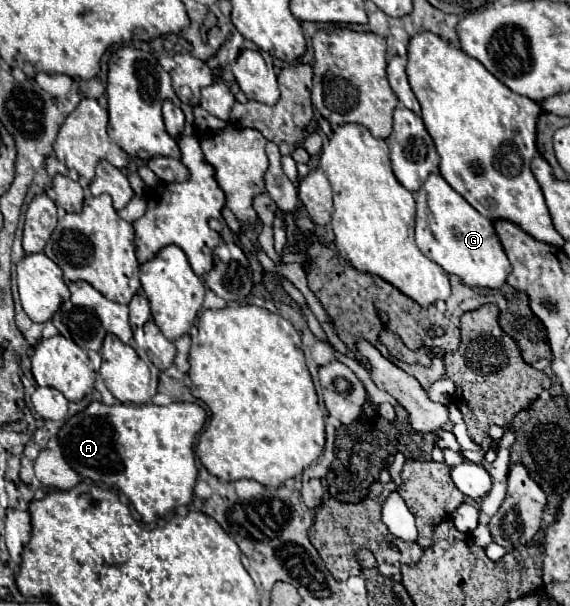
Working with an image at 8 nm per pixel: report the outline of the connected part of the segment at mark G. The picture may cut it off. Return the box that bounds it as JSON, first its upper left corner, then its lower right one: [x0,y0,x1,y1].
[415,174,511,288]

